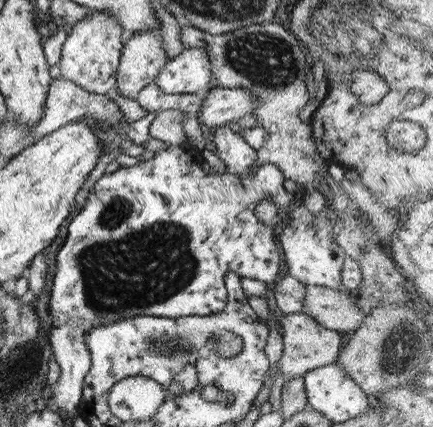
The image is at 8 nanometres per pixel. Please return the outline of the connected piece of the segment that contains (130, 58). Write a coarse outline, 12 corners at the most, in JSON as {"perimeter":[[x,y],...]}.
{"perimeter":[[160,28],[124,40],[115,75],[134,100],[167,62]]}

